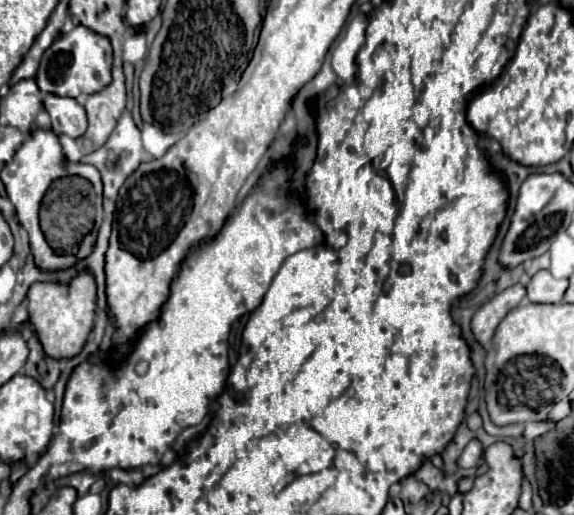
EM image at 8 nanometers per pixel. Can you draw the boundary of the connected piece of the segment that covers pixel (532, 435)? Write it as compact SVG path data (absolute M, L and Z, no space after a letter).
M550 421L529 422L525 425L523 439L525 441L533 441L536 437L543 435L555 426Z

